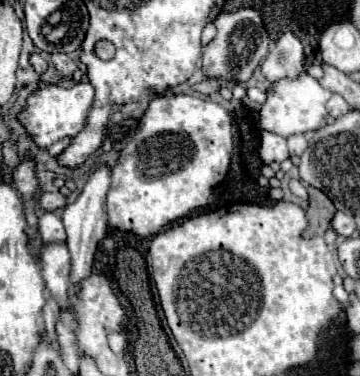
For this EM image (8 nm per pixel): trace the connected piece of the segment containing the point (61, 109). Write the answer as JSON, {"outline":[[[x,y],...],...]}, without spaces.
{"outline":[[[39,80],[37,90],[27,98],[27,104],[23,112],[19,112],[17,120],[23,124],[25,132],[39,148],[49,148],[57,140],[65,136],[75,136],[79,132],[79,128],[85,124],[91,102],[93,102],[93,86],[89,82],[73,82],[69,86],[63,86],[61,82],[49,84]]]}

